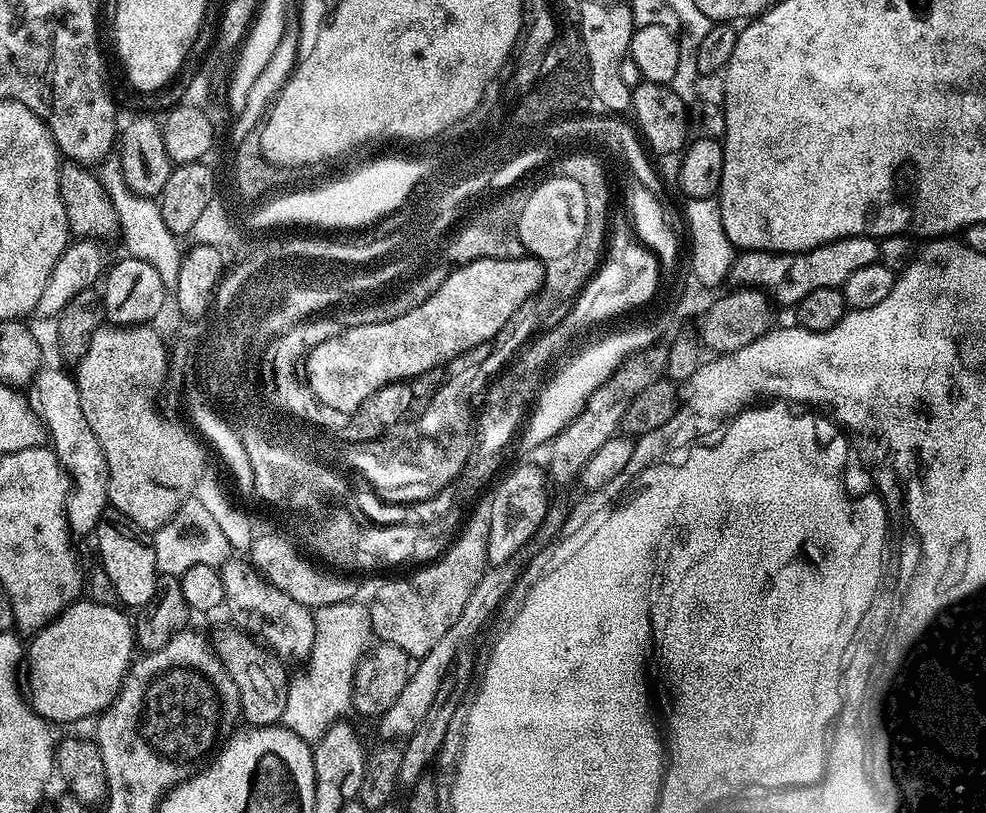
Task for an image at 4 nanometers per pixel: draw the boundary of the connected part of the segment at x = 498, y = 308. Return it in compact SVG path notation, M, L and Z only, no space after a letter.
M528 254L522 256L521 260L472 260L443 277L437 289L425 301L408 313L402 314L400 318L377 325L354 326L336 337L319 341L306 356L306 383L311 386L318 399L326 402L326 406L334 406L334 410L352 414L387 384L408 382L411 381L411 376L420 376L423 372L434 371L435 368L443 369L451 359L463 351L470 350L479 343L495 341L511 315L527 300L535 297L543 286L543 263Z

